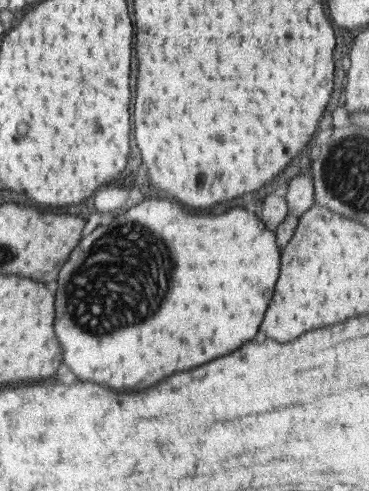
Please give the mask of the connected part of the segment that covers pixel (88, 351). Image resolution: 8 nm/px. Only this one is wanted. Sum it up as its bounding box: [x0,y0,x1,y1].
[55,200,281,390]

